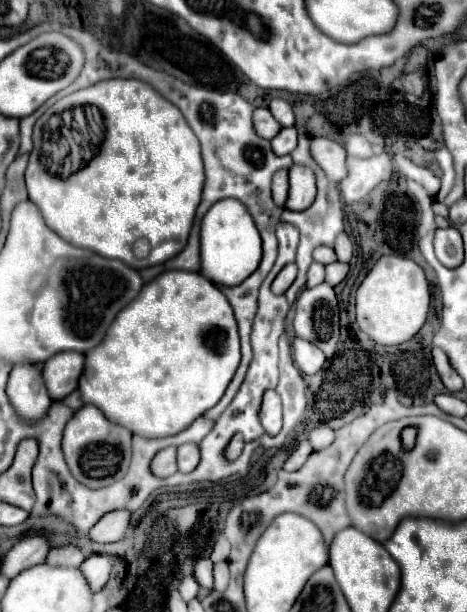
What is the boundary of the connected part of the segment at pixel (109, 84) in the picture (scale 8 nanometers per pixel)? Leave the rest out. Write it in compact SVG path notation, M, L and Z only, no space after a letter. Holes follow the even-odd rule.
M112 78L76 90L46 110L34 126L32 140L34 150L30 152L26 168L28 196L40 208L46 224L66 242L88 248L104 258L128 262L128 266L132 266L134 258L136 270L164 264L182 252L200 204L204 164L198 138L186 124L182 112L162 98L150 84L136 78ZM94 106L100 108L102 118L96 116L92 110Z

